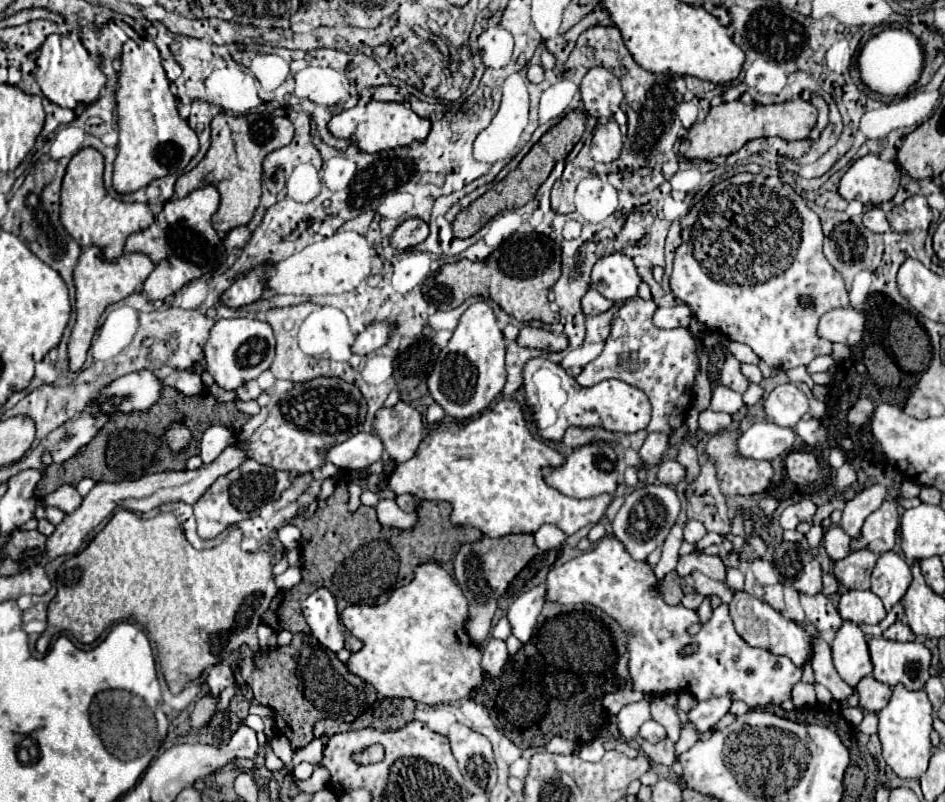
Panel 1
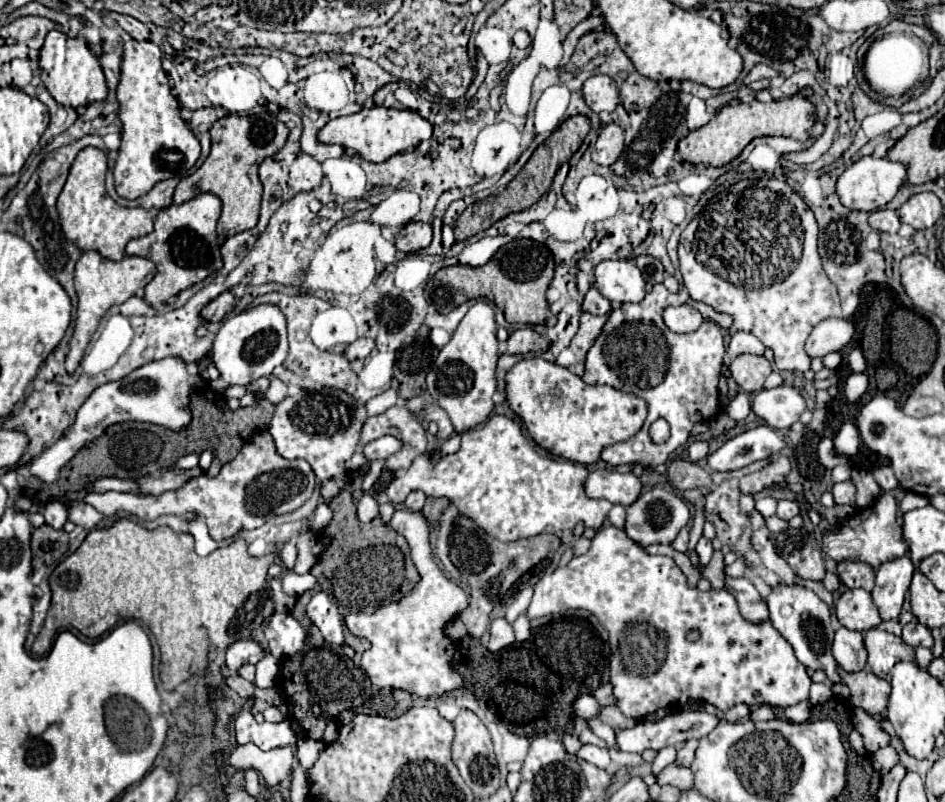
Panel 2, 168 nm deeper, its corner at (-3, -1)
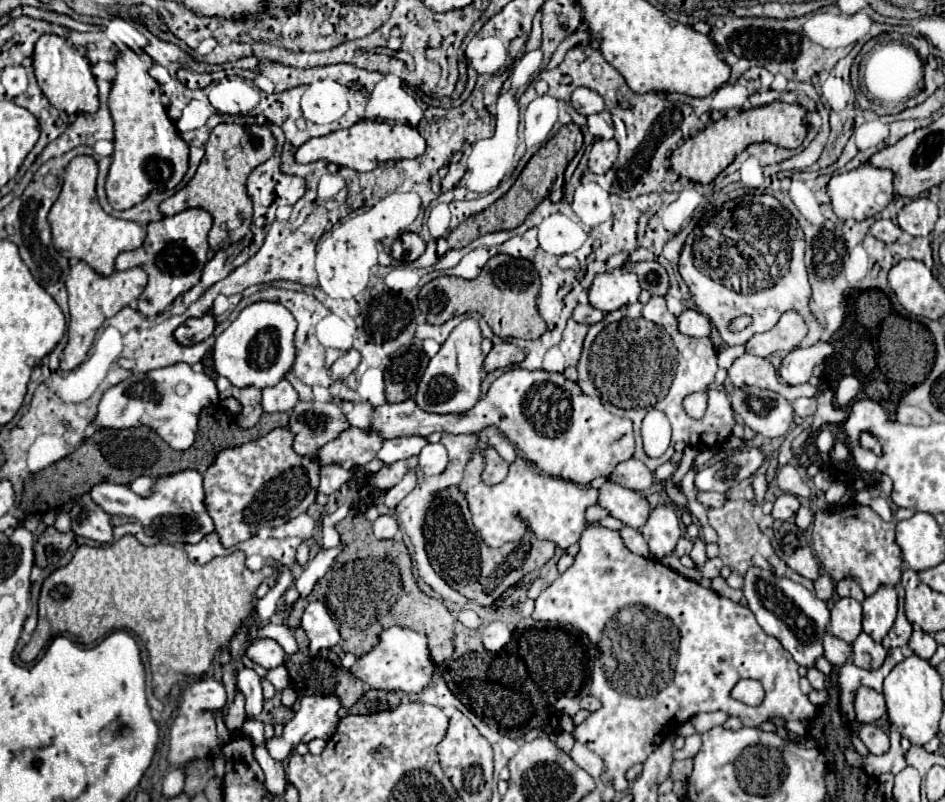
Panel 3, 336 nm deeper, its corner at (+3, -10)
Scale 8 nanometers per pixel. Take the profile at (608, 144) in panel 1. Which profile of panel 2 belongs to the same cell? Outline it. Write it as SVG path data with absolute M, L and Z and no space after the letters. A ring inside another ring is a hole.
M608 123L596 145L594 145L594 151L592 151L592 161L596 161L598 165L612 165L620 153L624 149L624 131L620 125L616 123Z

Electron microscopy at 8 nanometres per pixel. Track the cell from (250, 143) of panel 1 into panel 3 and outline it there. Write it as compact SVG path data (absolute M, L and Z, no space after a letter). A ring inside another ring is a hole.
M218 124L208 142L206 154L194 174L194 178L178 190L174 196L166 198L160 204L160 212L164 216L174 216L188 208L202 208L212 214L214 226L210 230L208 242L212 250L228 248L230 244L242 240L250 230L252 222L252 202L246 194L246 178L248 174L262 162L266 162L276 148L276 140L266 126L240 126L240 124Z

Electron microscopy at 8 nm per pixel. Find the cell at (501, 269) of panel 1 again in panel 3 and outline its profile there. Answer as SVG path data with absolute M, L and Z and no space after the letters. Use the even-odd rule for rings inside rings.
M500 254L492 256L482 268L480 276L474 280L464 280L456 276L434 278L426 286L422 286L418 294L418 306L426 316L428 324L444 324L446 320L458 314L478 312L488 322L488 326L496 336L534 340L546 330L546 322L540 318L536 308L538 290L540 290L540 280L532 262Z

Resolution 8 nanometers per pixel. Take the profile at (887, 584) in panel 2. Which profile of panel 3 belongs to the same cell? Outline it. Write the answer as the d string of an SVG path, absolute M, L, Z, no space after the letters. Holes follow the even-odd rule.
M890 586L878 588L876 594L864 600L864 632L874 640L882 642L896 620L896 590Z

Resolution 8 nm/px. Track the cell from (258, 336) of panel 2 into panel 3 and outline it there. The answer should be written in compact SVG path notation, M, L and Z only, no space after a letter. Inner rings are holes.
M254 302L246 306L238 318L216 338L214 344L214 368L220 376L226 376L234 386L254 386L264 390L276 386L292 368L296 360L296 320L288 308L278 302Z

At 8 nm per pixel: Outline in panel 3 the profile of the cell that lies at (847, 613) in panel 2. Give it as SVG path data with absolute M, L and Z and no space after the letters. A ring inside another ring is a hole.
M840 598L830 610L830 614L832 618L828 624L828 632L852 644L862 632L862 604L854 598Z

